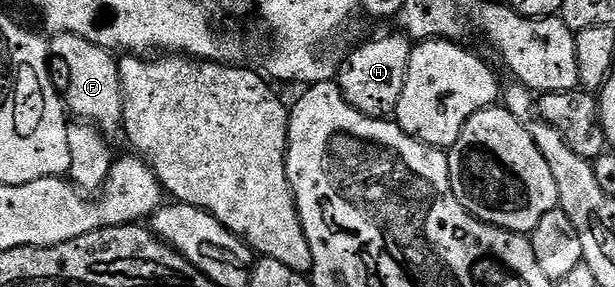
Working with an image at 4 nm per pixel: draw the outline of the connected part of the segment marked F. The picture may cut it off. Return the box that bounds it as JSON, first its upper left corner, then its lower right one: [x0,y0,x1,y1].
[50,33,124,137]

